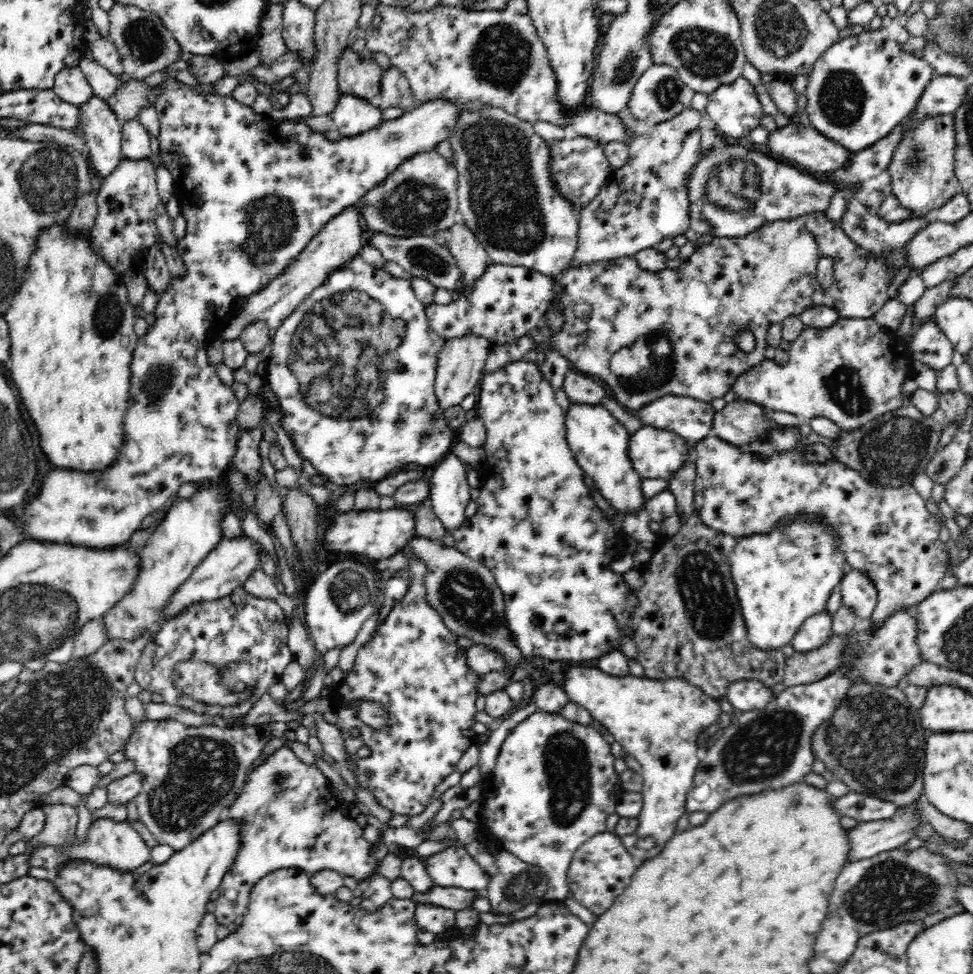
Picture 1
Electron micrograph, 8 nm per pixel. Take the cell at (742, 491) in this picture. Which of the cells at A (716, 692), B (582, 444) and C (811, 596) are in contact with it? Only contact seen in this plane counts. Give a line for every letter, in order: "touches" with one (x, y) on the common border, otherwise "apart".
A: touches (711, 527)
B: apart
C: touches (810, 521)

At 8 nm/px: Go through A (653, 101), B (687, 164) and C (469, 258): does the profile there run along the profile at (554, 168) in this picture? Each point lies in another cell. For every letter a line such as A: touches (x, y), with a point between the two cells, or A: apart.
A: apart
B: touches (599, 190)
C: apart

